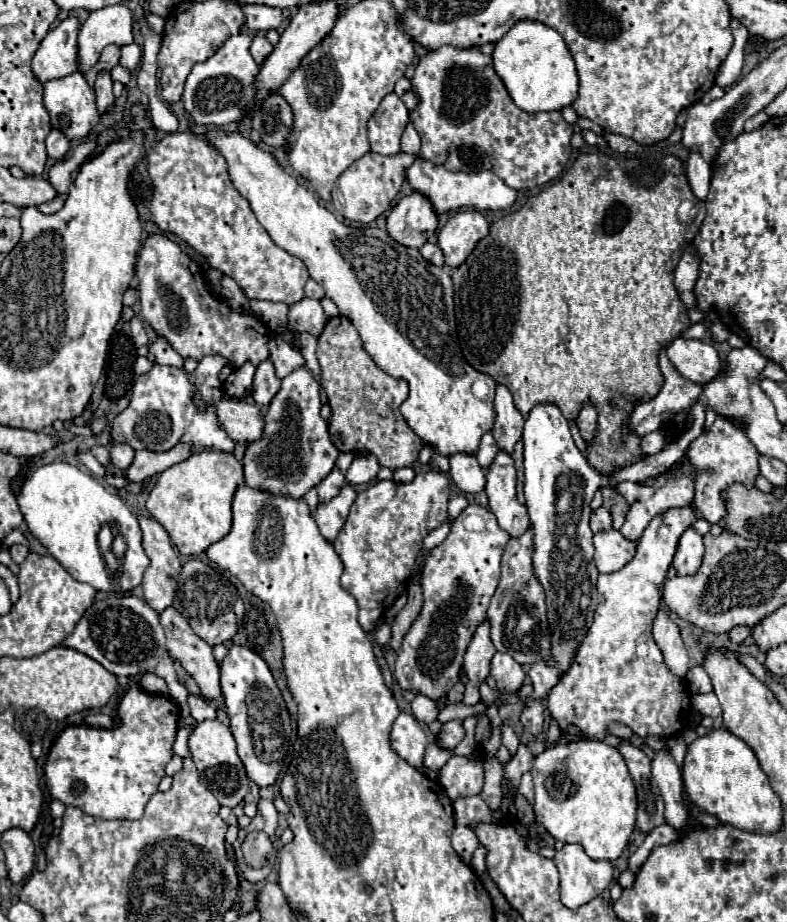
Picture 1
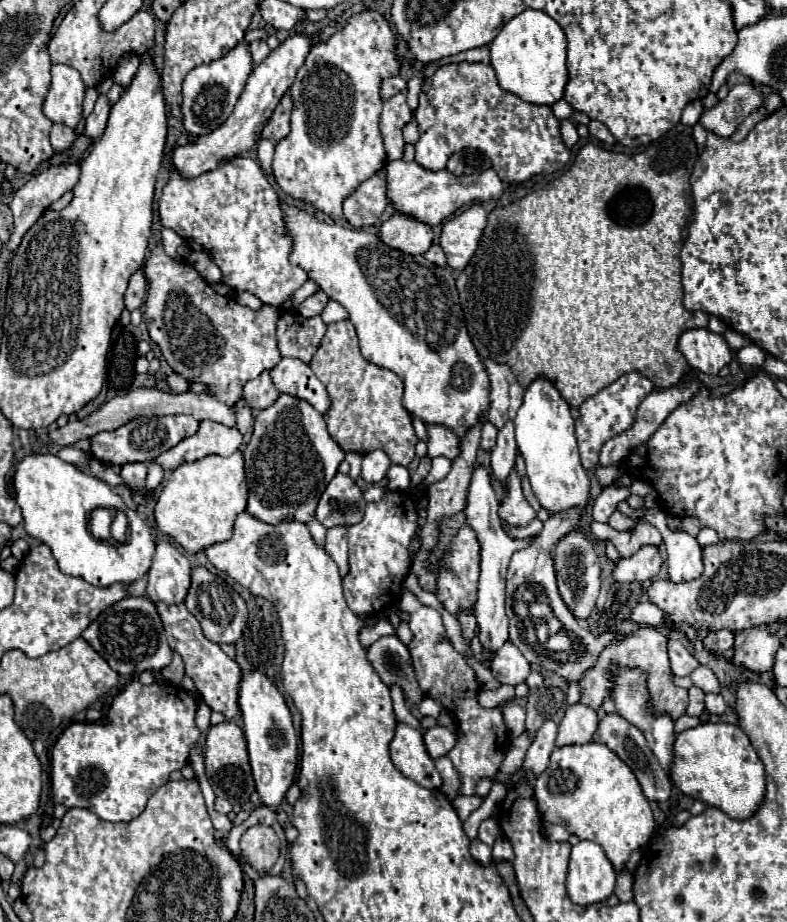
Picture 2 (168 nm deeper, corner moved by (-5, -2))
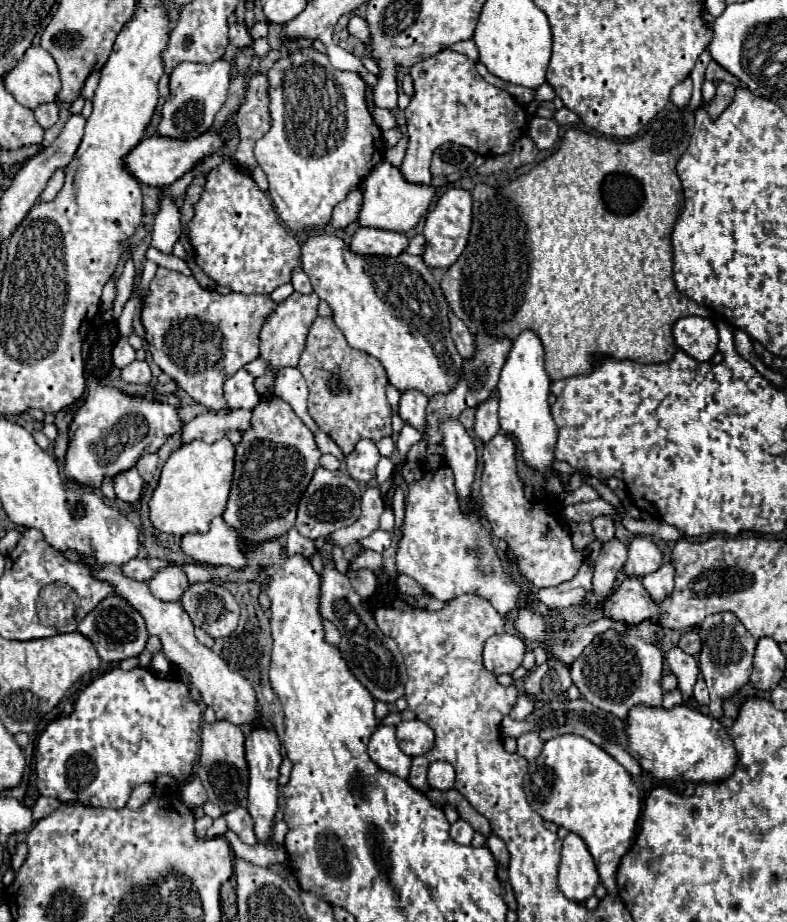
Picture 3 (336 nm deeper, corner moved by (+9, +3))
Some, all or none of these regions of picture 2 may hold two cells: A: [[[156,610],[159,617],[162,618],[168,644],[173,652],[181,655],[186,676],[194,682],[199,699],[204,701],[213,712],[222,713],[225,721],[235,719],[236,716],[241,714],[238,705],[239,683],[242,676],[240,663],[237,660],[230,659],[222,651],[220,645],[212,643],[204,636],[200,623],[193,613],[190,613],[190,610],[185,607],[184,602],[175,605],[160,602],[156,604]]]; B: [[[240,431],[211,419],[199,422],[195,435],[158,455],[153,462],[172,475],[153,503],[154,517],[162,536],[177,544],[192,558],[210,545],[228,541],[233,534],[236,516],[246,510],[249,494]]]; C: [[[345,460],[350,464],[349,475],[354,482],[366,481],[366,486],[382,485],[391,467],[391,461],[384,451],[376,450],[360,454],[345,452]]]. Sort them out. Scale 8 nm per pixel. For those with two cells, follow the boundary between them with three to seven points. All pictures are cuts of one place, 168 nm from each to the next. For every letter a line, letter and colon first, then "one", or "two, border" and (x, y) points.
A: one
B: two, border (240, 449), (227, 456), (207, 454), (192, 462), (183, 462), (171, 471)
C: two, border (363, 454), (360, 461), (360, 480)

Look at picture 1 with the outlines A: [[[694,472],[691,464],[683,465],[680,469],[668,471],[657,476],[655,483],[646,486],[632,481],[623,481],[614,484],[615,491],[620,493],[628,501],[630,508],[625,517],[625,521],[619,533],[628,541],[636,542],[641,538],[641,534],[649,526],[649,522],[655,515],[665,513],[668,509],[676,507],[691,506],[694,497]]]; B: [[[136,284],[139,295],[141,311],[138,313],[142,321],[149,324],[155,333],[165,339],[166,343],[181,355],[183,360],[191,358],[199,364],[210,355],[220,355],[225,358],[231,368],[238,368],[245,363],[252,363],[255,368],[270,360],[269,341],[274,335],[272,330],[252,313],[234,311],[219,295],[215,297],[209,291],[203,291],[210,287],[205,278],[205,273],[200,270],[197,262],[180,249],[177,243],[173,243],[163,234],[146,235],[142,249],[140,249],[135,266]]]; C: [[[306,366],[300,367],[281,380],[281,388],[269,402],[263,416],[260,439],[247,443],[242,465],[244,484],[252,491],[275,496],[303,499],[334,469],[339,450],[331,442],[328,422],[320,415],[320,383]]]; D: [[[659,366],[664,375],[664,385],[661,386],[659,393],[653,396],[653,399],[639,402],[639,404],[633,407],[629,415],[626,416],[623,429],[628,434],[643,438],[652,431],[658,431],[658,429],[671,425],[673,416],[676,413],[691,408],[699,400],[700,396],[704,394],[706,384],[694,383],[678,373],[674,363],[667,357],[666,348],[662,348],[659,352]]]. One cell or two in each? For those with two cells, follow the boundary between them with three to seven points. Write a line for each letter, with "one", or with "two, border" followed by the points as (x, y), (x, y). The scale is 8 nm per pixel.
A: one
B: one
C: one
D: one

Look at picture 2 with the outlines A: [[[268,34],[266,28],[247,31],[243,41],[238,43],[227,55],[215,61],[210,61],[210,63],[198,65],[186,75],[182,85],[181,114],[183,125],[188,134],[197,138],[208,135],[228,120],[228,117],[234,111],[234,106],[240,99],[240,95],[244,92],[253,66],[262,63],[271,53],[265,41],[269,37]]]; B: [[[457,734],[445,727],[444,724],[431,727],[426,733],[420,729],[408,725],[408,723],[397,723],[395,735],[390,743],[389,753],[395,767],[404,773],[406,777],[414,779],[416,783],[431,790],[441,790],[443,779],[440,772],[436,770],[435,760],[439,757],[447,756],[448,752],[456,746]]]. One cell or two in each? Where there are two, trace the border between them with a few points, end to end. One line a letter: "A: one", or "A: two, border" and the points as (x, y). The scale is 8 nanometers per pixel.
A: two, border (264, 40), (262, 38), (254, 40), (248, 46), (253, 65)
B: two, border (423, 733), (423, 742), (427, 753), (434, 760)

